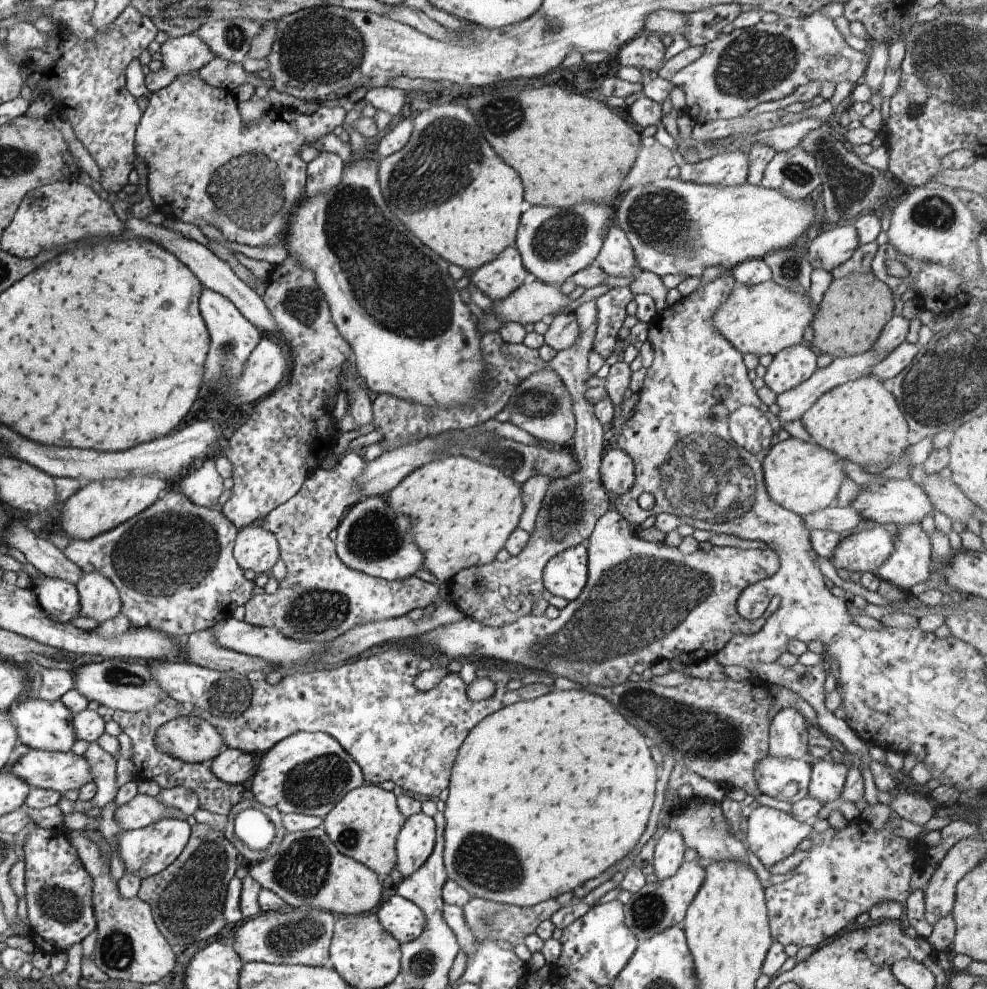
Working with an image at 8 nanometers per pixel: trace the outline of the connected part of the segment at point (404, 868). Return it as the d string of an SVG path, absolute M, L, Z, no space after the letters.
M421 810L405 819L395 844L396 868L404 877L416 872L430 856L436 844L436 829L434 819Z

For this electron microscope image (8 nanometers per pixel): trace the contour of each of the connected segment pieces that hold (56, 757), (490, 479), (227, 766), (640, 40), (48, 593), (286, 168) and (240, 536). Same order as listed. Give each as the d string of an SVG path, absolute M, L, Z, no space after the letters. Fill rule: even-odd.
M30 749L9 772L26 781L30 788L52 789L59 795L81 788L93 779L89 761L72 751Z
M462 455L444 456L414 469L386 494L385 499L394 512L409 518L409 531L424 557L423 568L443 584L459 570L492 562L505 548L510 533L519 526L523 511L521 484L495 466L483 465Z
M240 749L223 750L208 767L223 783L231 785L241 785L255 773L254 756Z
M640 34L635 39L623 44L617 58L620 65L647 68L652 72L658 68L664 58L664 44L659 34Z
M45 577L33 585L40 607L56 622L71 623L80 617L81 599L77 585L58 577Z
M134 59L128 66L128 87L134 96L145 100L145 114L137 128L135 158L146 163L147 186L156 210L164 212L168 218L174 216L196 226L208 223L218 228L228 240L248 246L283 244L289 216L306 198L307 162L302 160L300 149L332 132L350 116L340 106L320 106L311 115L284 107L284 116L278 116L274 111L247 125L238 112L235 95L206 84L198 71L180 75L168 87L150 93L140 59Z
M260 526L244 527L237 534L233 555L240 568L250 568L257 576L270 574L272 566L281 558L279 542Z

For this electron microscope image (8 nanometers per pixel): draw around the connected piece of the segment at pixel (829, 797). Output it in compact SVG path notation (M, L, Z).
M821 758L811 766L811 779L807 796L823 805L838 800L842 792L848 769L831 758Z

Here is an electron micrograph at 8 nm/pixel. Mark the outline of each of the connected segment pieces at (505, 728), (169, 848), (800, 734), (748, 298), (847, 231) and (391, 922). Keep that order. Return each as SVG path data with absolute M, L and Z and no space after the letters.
M583 688L570 691L552 690L531 701L518 701L492 714L476 724L464 739L456 755L445 801L445 832L443 861L450 880L459 884L470 896L519 907L533 907L556 899L564 892L573 892L584 882L600 876L615 862L634 850L646 830L655 798L657 764L650 754L650 743L631 725L605 697Z
M166 817L144 828L125 830L118 835L118 854L125 864L125 875L132 875L140 880L162 872L170 866L182 852L191 835L191 826L186 820Z
M792 706L782 707L769 726L768 755L800 760L811 743L804 716Z
M773 280L757 285L736 282L721 307L713 314L713 325L739 353L774 356L784 347L804 342L804 329L813 322L818 308L811 303L808 294L795 293Z
M853 222L838 225L808 241L807 259L814 268L834 270L844 264L860 246Z
M398 894L380 905L376 914L380 924L399 943L410 942L424 932L425 916L420 907Z

